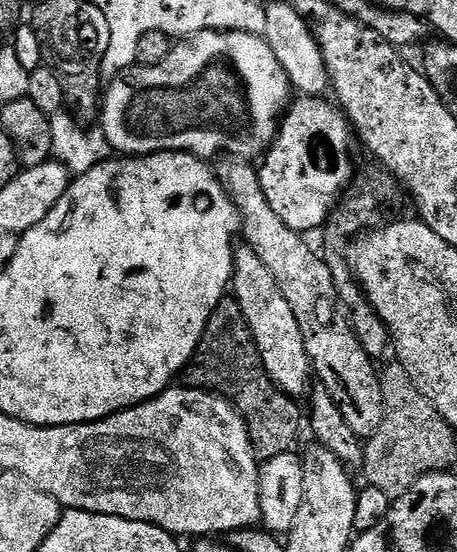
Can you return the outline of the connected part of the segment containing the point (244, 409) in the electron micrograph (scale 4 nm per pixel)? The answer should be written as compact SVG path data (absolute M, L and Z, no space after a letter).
M226 298L222 303L220 303L214 310L214 314L210 314L210 322L206 322L206 330L202 334L202 338L198 342L196 347L196 353L192 356L192 359L188 362L188 367L184 369L182 373L182 380L187 387L190 388L202 388L209 392L215 392L217 396L224 397L225 400L229 401L233 408L244 417L248 425L248 437L252 443L252 451L256 453L257 457L261 461L267 461L274 458L276 455L280 455L283 452L291 452L296 448L296 439L300 436L300 416L302 420L302 408L300 408L293 397L285 394L283 390L278 387L278 385L273 382L272 379L266 374L266 366L262 366L262 358L258 354L258 346L254 342L254 334L250 330L250 326L246 322L246 314L242 314L242 306L238 306L238 302L235 298Z

